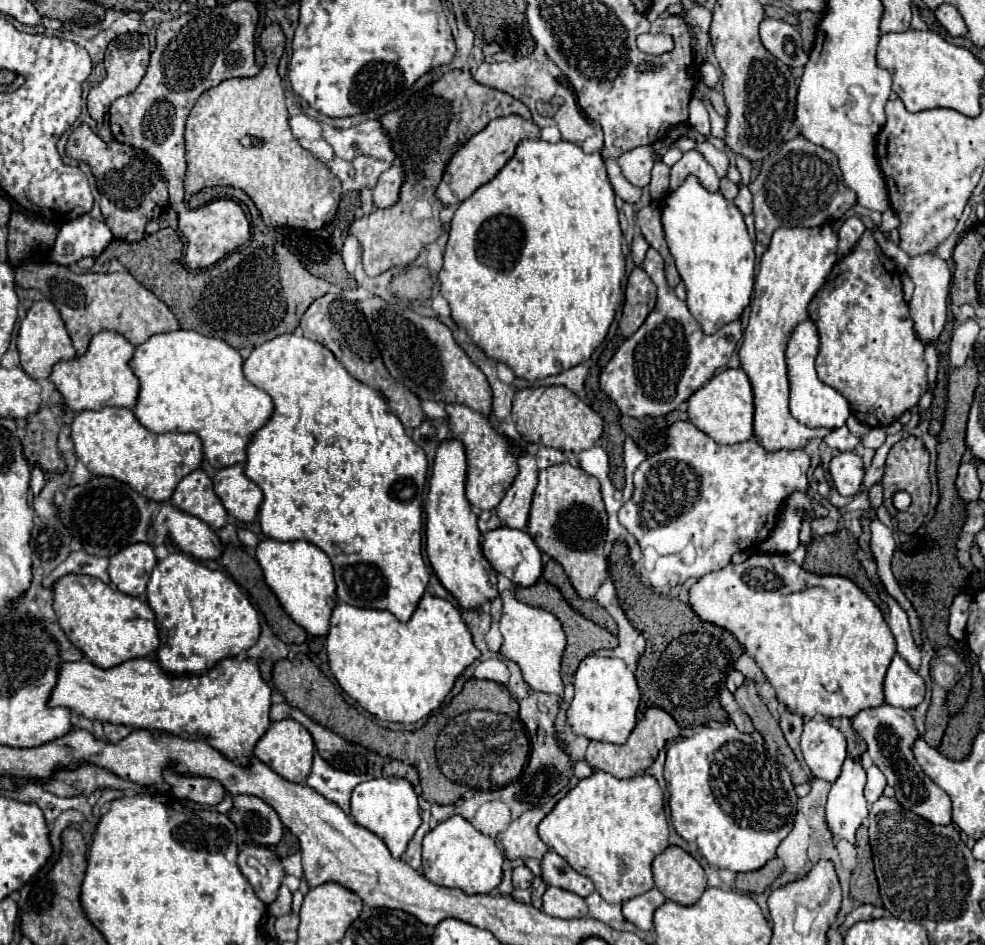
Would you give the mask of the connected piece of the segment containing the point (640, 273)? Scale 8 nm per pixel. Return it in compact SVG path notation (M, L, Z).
M636 267L628 277L626 285L626 303L620 319L622 337L634 335L648 317L648 313L654 309L654 305L656 305L656 285L652 283L652 279L646 275L644 269Z

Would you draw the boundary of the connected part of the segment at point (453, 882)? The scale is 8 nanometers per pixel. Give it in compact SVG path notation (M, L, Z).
M454 815L452 819L438 823L422 843L424 855L424 877L436 885L462 889L466 895L476 893L492 893L502 883L502 863L504 853L496 847L496 843L476 831L466 819Z

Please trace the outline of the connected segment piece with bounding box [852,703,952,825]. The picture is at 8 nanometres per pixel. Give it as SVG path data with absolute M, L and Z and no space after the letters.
M884 703L880 707L858 713L858 717L852 719L852 725L854 725L856 733L864 739L868 753L872 757L872 763L884 773L888 785L894 789L896 801L904 809L924 817L930 823L948 825L950 811L952 811L950 797L942 789L938 789L938 785L934 785L934 781L924 773L924 769L920 767L920 763L916 761L916 757L912 753L914 743L922 737L920 731L916 729L914 717L906 709L898 709L898 707Z

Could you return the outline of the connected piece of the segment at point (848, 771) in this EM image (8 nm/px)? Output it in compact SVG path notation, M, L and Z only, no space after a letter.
M850 757L844 761L840 777L832 783L826 803L826 825L834 839L846 839L854 845L854 833L868 815L868 803L862 795L866 773Z

